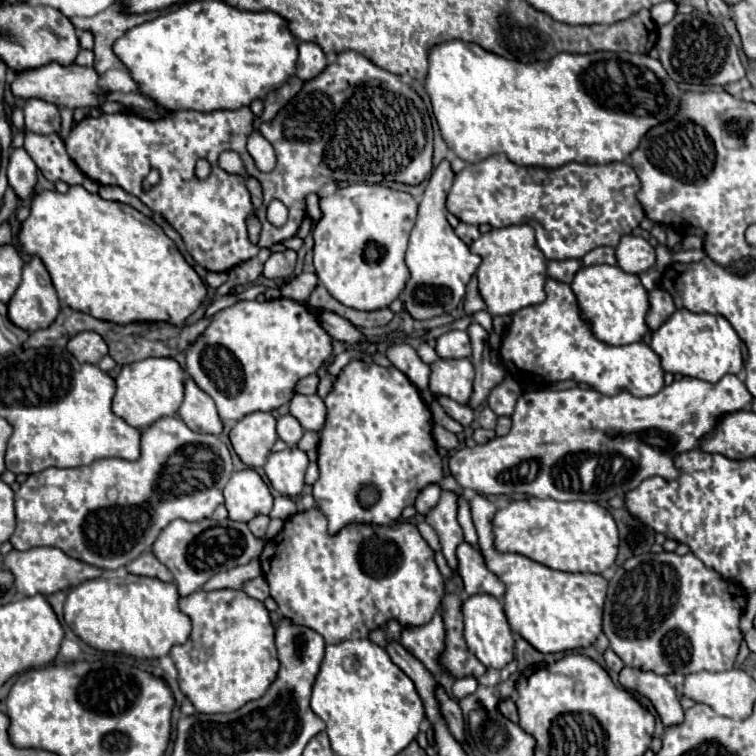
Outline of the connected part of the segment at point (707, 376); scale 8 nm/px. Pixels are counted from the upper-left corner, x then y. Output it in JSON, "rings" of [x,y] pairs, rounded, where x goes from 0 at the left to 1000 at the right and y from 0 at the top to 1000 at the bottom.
{"rings":[[[894,409],[868,438],[862,438],[860,459],[873,470],[878,491],[923,499],[931,504],[950,504],[960,493],[976,496],[984,485],[979,446],[952,417]]]}

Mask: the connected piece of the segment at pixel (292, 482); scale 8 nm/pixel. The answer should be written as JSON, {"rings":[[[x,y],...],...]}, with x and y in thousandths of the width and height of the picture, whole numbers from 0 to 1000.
{"rings":[[[381,591],[370,599],[357,599],[349,623],[368,652],[378,657],[392,657],[402,647],[405,618],[407,602],[394,591]]]}

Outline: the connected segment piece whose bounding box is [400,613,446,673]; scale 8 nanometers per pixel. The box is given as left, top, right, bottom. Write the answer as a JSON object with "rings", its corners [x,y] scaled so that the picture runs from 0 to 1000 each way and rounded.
{"rings":[[[577,811],[563,827],[556,829],[532,829],[529,851],[553,869],[563,885],[574,885],[582,890],[579,864],[585,864],[585,843],[590,843],[590,832],[585,832],[585,813]]]}

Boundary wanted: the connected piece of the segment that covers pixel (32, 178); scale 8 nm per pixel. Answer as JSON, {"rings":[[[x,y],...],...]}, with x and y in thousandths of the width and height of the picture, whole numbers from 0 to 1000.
{"rings":[[[19,197],[11,221],[11,242],[19,247],[26,263],[37,263],[48,245],[48,216],[34,202],[34,197]]]}

